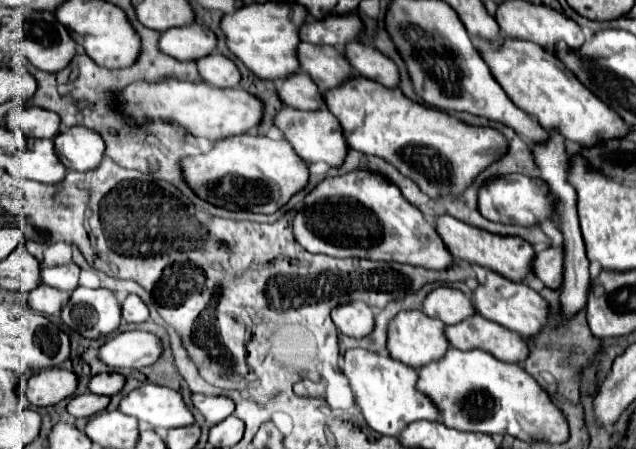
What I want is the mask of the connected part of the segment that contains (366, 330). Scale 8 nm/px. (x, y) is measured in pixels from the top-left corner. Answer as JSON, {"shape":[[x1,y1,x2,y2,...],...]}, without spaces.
{"shape":[[342,302,332,310,332,320,338,330,352,338,362,338,372,332,374,328,374,314,372,308,364,302]]}

